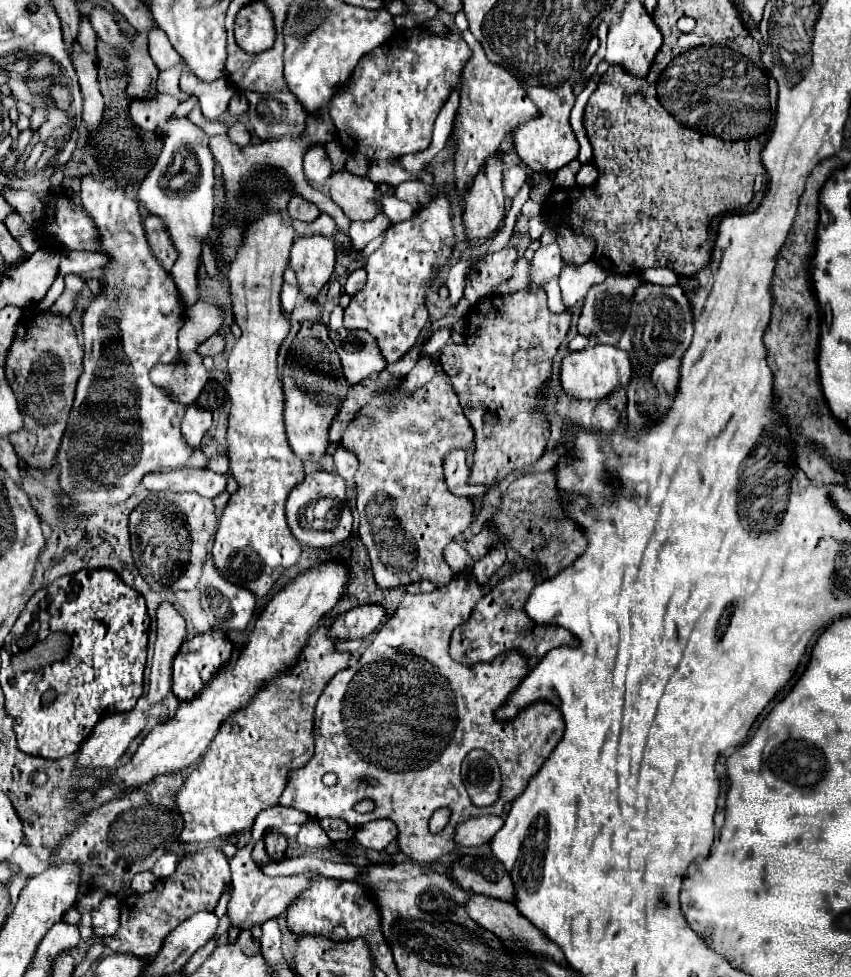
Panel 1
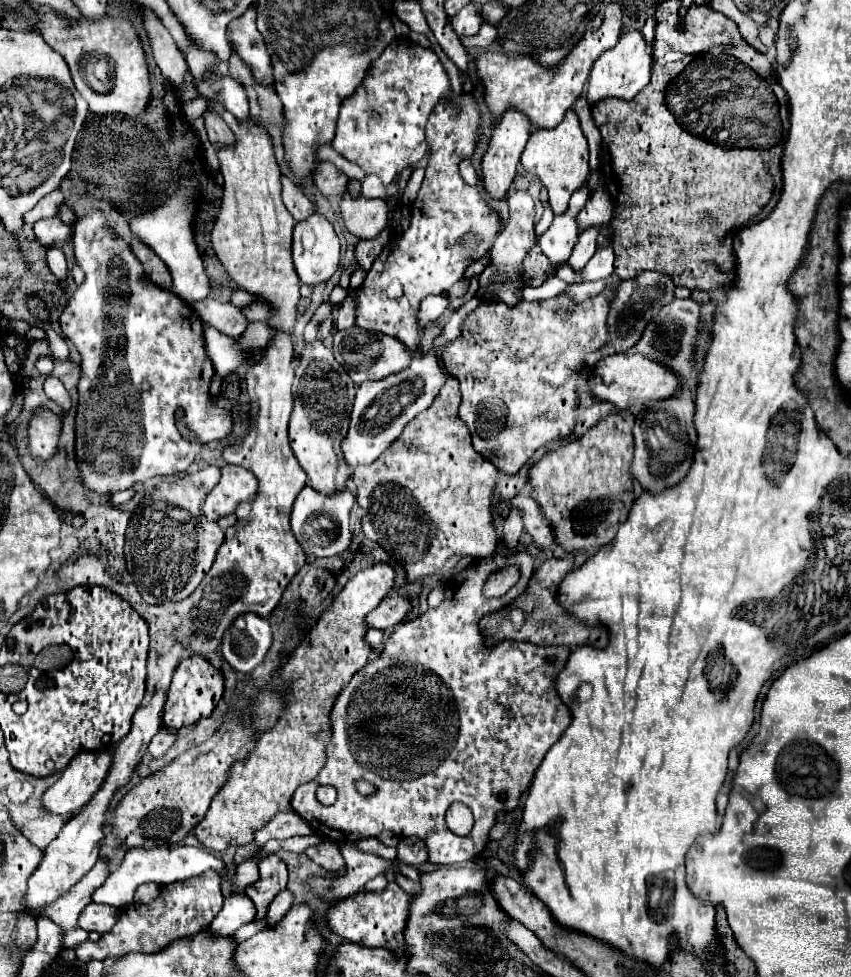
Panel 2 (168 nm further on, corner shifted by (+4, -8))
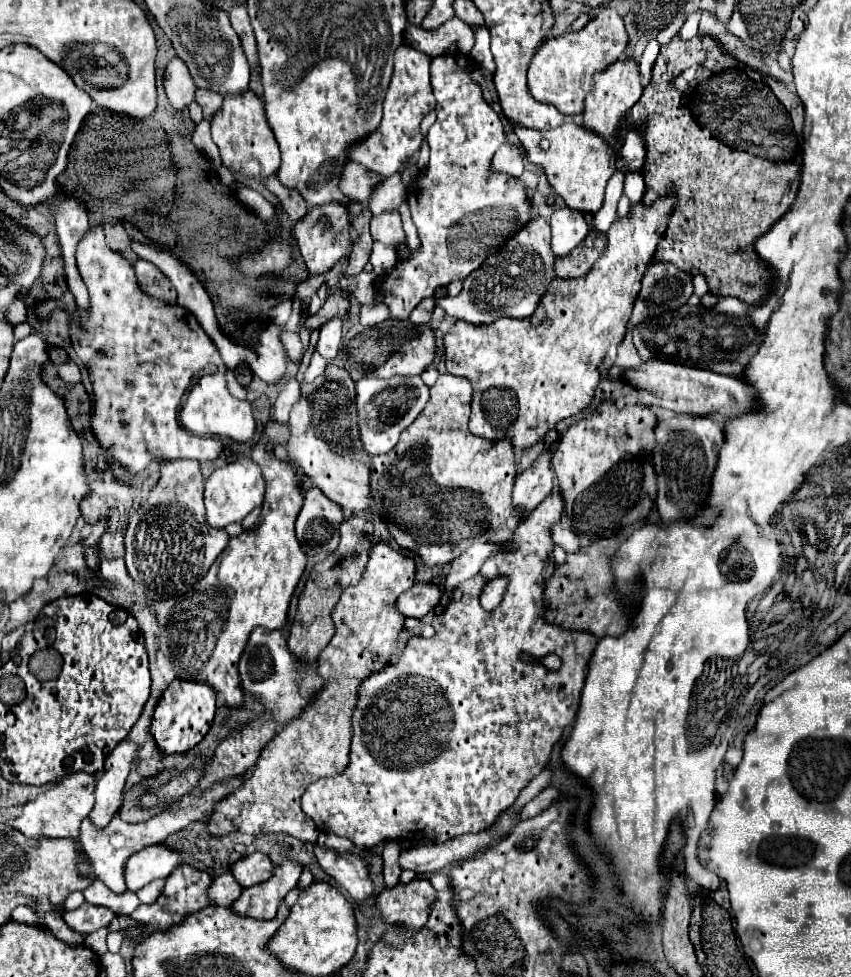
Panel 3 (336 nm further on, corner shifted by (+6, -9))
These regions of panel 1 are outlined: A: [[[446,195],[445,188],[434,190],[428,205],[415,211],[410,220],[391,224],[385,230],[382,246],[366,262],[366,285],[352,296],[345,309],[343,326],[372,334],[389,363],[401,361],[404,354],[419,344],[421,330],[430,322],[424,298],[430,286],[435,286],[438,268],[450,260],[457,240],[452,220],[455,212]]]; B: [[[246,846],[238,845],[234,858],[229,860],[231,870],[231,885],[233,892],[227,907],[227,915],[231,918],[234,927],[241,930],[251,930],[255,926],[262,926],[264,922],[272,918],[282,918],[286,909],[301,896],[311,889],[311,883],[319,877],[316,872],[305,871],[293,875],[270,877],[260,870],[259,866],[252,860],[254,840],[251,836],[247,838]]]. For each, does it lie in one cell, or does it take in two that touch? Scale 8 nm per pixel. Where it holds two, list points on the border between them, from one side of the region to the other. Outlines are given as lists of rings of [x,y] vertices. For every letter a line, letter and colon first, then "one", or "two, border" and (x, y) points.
A: one
B: one

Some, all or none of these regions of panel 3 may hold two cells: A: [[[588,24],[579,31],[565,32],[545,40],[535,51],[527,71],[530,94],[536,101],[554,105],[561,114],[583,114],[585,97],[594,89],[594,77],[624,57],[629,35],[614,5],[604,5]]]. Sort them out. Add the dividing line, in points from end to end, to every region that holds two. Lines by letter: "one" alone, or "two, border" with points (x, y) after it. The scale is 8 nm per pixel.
A: one

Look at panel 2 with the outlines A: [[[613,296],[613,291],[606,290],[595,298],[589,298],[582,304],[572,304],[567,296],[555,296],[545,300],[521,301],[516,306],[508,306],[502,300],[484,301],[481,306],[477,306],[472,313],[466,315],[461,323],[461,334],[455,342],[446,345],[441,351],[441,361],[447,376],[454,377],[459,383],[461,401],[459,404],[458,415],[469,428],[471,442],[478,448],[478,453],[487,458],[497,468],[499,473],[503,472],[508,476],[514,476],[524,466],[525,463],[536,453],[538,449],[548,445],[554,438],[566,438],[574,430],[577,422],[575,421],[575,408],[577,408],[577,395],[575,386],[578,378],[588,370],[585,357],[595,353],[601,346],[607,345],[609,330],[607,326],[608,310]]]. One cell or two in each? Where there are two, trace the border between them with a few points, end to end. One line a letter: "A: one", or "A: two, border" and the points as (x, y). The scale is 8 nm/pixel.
A: one

